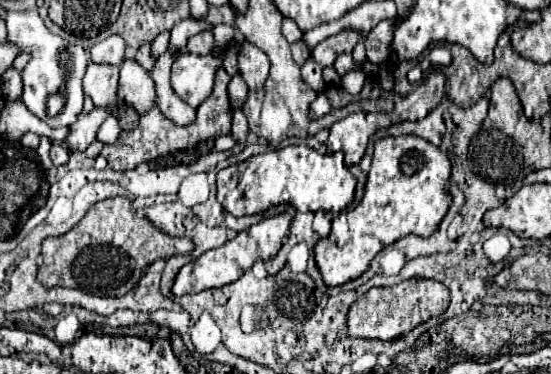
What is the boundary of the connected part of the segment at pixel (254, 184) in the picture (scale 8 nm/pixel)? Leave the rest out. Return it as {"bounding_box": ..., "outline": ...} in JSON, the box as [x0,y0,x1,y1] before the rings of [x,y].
{"bounding_box":[216,146,356,216],"outline":[[[286,146],[264,152],[240,164],[226,166],[216,176],[218,202],[234,216],[258,214],[280,202],[290,204],[300,212],[340,212],[354,200],[356,182],[356,176],[352,176],[344,164],[342,152],[320,154],[310,146]]]}

